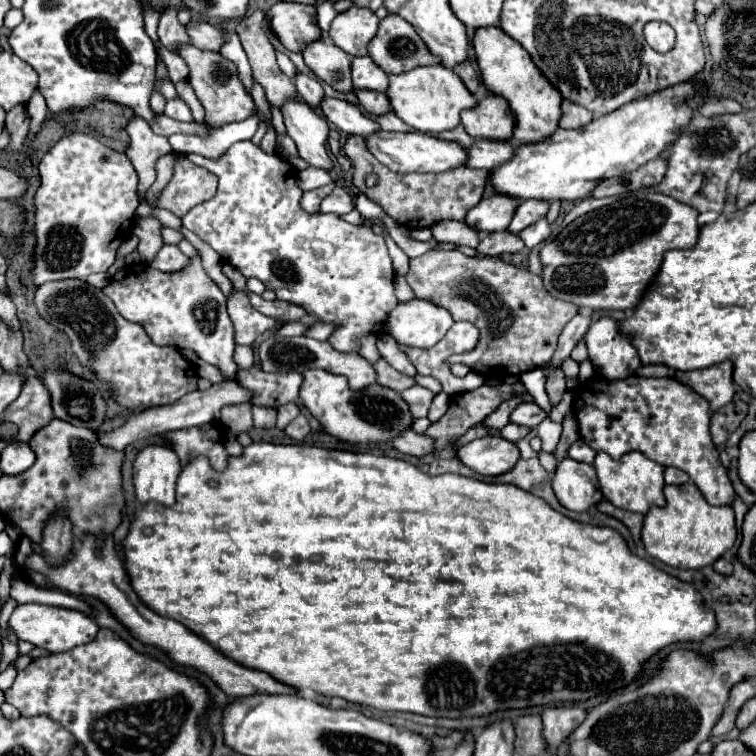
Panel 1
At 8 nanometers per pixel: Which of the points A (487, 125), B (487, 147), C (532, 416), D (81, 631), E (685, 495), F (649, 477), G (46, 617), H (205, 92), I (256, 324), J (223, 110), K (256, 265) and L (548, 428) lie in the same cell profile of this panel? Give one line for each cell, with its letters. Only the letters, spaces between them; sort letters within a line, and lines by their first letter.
A
B
C
D G
E
F
H J
I
K
L

